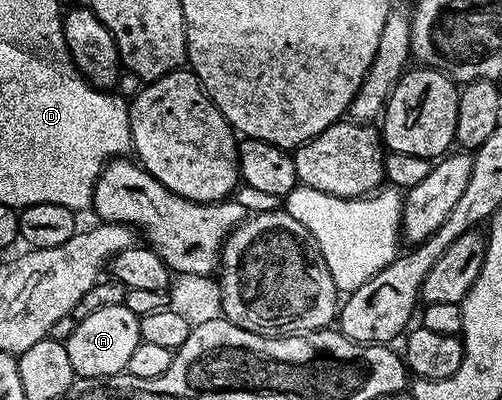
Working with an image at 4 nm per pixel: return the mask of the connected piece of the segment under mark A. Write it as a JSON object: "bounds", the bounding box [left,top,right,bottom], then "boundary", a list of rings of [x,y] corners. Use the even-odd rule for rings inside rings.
{"bounds":[65,303,139,378],"boundary":[[[122,303],[117,306],[101,306],[97,310],[93,310],[93,314],[89,314],[89,318],[76,323],[73,334],[65,343],[69,362],[73,362],[76,377],[86,378],[88,376],[120,375],[126,369],[133,350],[137,350],[139,342],[139,317],[133,314],[133,310],[127,308],[126,303]]]}

